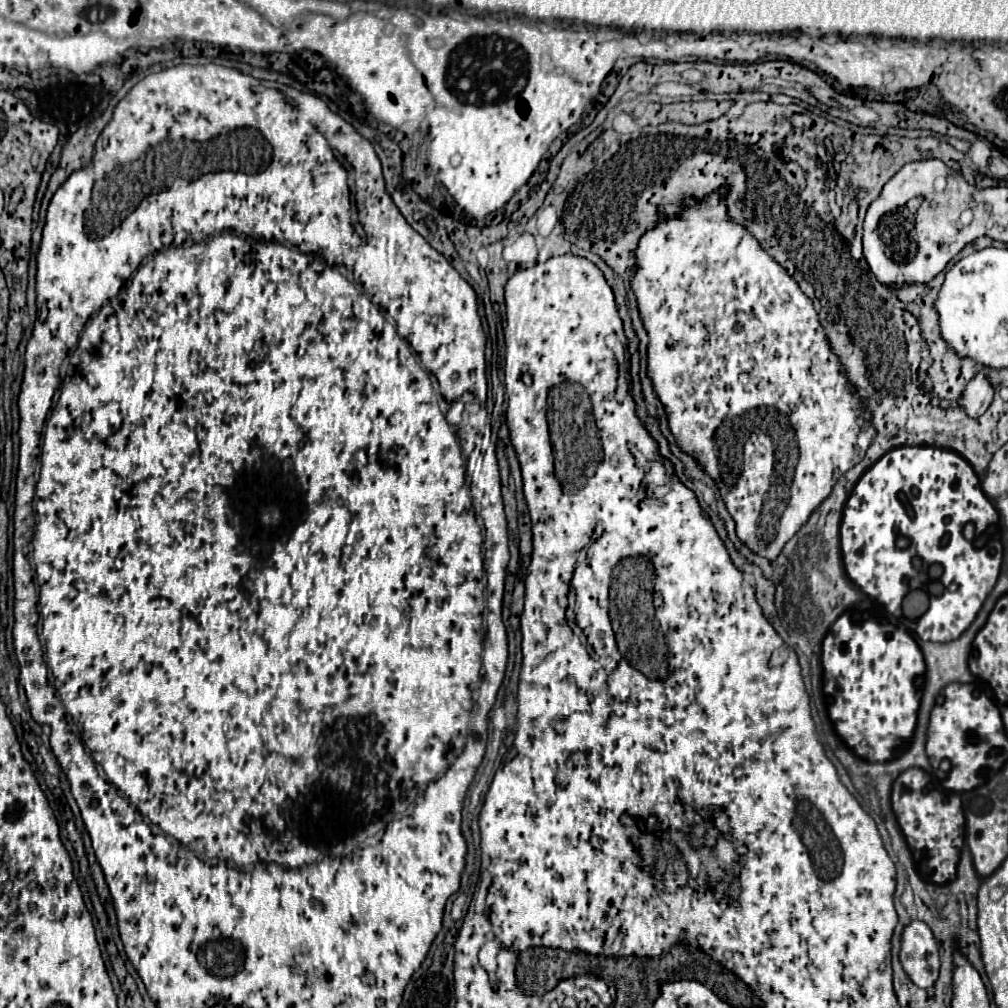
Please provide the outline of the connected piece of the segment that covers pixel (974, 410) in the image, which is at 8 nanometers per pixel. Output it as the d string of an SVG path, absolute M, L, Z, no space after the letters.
M979 372L969 384L967 384L967 390L963 392L959 404L965 408L965 412L973 418L981 416L989 404L993 402L993 384L991 380L985 376L985 372Z

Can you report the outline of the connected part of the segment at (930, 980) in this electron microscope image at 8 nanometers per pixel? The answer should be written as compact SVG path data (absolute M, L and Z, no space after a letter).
M911 920L901 934L901 966L919 988L929 988L939 976L939 952L933 932L925 922Z

